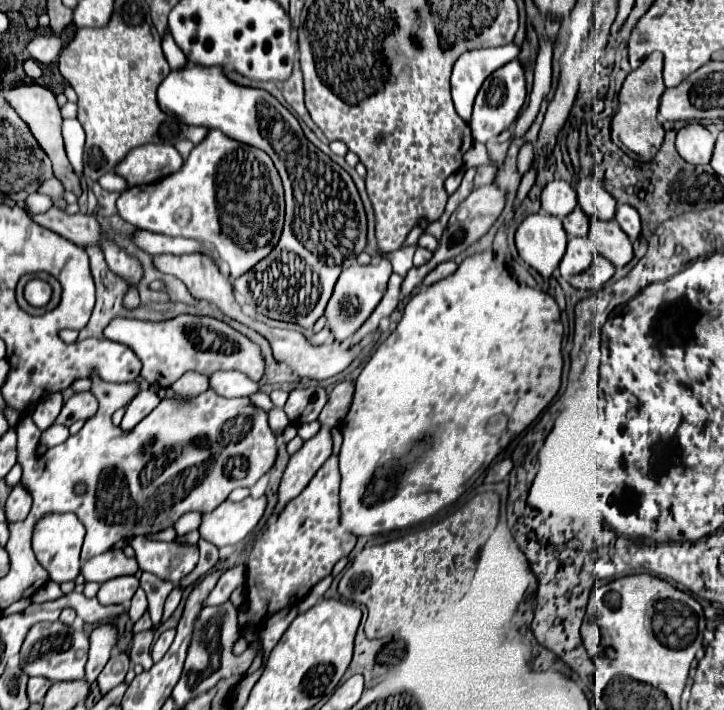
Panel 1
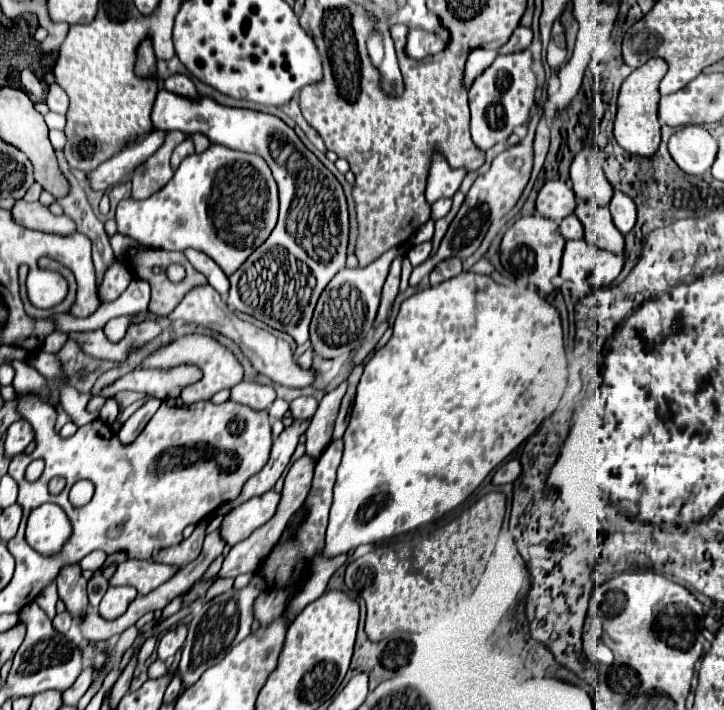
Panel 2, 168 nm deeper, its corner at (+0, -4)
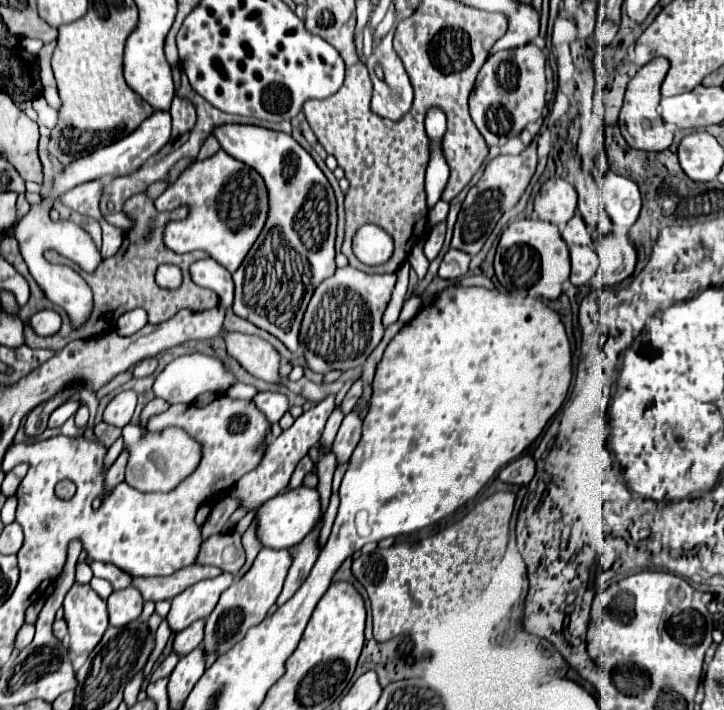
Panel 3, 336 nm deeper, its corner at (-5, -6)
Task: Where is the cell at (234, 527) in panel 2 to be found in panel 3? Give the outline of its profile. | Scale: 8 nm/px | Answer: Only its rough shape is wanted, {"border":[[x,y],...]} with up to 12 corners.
{"border":[[316,489],[278,493],[254,513],[262,547],[288,549],[320,517]]}

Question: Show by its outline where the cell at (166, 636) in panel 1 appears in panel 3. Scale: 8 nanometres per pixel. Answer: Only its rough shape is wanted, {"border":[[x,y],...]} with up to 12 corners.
{"border":[[204,621],[174,635],[174,653],[188,655],[204,637]]}

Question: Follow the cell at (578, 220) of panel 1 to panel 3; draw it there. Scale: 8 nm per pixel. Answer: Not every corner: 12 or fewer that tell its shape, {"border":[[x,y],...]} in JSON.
{"border":[[578,213],[568,221],[562,239],[568,245],[592,245]]}

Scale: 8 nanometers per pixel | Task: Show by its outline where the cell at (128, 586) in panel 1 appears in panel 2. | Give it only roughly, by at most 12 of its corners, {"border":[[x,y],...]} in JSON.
{"border":[[109,587],[99,615],[113,621],[137,597],[133,587]]}

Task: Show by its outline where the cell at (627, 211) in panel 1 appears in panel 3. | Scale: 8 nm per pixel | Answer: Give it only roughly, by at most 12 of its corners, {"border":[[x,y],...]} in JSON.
{"border":[[608,171],[606,211],[616,227],[636,223],[642,199],[634,181]]}

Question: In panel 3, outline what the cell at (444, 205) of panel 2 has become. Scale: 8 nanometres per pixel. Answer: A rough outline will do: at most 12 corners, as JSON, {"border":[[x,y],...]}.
{"border":[[438,203],[428,213],[432,225],[444,223],[450,203]]}

